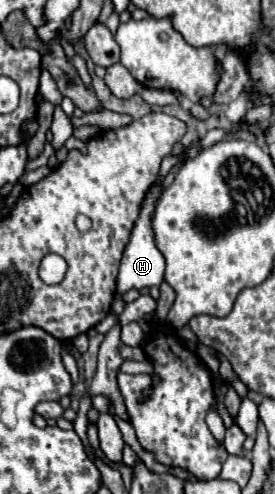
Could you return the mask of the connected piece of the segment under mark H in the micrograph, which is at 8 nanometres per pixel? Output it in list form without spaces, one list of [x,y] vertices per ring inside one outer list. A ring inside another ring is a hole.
[[[162,180],[152,184],[146,198],[144,198],[144,204],[142,204],[142,212],[132,228],[132,236],[130,236],[130,242],[122,254],[122,262],[120,262],[120,274],[118,274],[118,292],[124,294],[132,288],[150,288],[153,286],[160,286],[162,280],[164,280],[164,268],[166,268],[166,260],[164,260],[164,254],[158,250],[156,246],[156,238],[154,238],[154,230],[152,230],[152,216],[154,216],[154,210],[156,210],[156,204],[160,200],[164,192],[164,186],[162,186]]]

